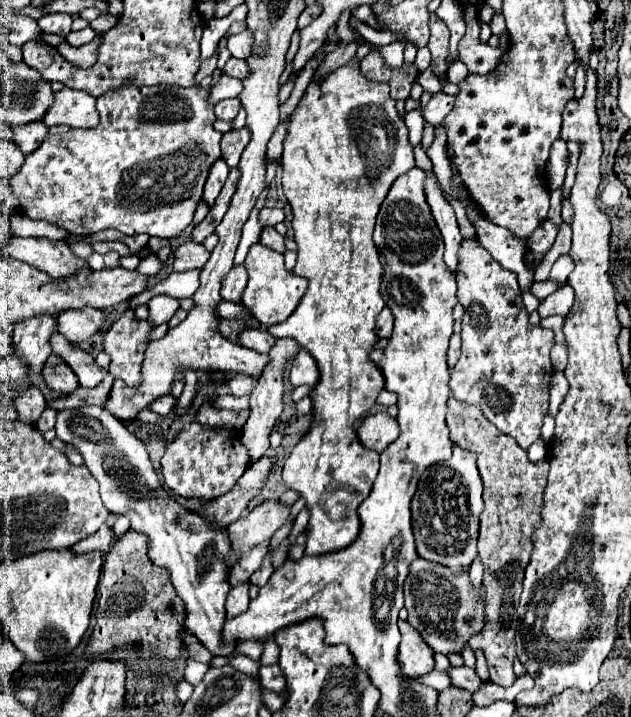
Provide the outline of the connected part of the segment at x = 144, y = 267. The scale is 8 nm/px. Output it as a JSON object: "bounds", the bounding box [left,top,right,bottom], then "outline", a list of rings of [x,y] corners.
{"bounds":[136,253,162,277],"outline":[[[150,253],[150,255],[146,255],[146,257],[140,259],[140,265],[138,265],[136,271],[142,273],[142,275],[146,275],[146,277],[150,277],[150,275],[156,275],[160,269],[162,269],[162,265],[160,265],[158,257],[154,253]]]}

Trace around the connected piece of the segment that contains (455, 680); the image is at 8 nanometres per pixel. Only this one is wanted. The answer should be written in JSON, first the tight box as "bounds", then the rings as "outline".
{"bounds":[448,665,480,691],"outline":[[[460,665],[460,667],[448,667],[448,677],[452,681],[452,685],[462,687],[466,691],[476,691],[476,687],[480,687],[480,677],[474,673],[474,669]]]}

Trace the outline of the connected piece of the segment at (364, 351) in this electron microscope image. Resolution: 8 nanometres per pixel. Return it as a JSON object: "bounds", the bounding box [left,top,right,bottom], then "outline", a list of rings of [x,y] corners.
{"bounds":[266,59,414,555],"outline":[[[352,59],[348,65],[338,67],[336,75],[326,75],[318,85],[308,85],[304,97],[300,99],[296,111],[292,113],[292,129],[288,129],[288,135],[284,139],[284,151],[282,151],[282,187],[284,187],[284,195],[292,205],[292,227],[294,227],[294,241],[298,245],[298,261],[294,267],[294,273],[300,277],[306,277],[310,281],[306,295],[302,297],[300,305],[296,307],[296,311],[280,325],[272,325],[266,327],[268,333],[272,333],[274,337],[294,337],[298,339],[298,343],[314,357],[318,371],[320,371],[320,379],[316,383],[316,387],[310,393],[312,399],[312,423],[310,423],[310,431],[302,437],[302,441],[292,449],[290,457],[284,463],[282,469],[282,479],[286,483],[286,487],[294,493],[298,493],[298,497],[302,497],[306,501],[306,509],[310,511],[310,519],[308,519],[308,527],[304,531],[306,535],[306,549],[304,555],[326,555],[326,553],[334,553],[340,551],[344,547],[350,547],[358,533],[360,533],[360,519],[358,519],[358,505],[368,497],[372,483],[378,475],[378,453],[364,449],[358,435],[356,435],[356,427],[354,423],[358,423],[360,417],[366,417],[368,411],[376,405],[376,397],[378,393],[384,389],[384,375],[380,371],[380,367],[370,361],[370,353],[374,351],[374,345],[380,341],[380,337],[374,333],[376,331],[376,317],[378,313],[386,307],[386,299],[380,293],[380,285],[384,279],[384,269],[380,265],[380,253],[376,251],[376,245],[372,241],[372,231],[376,225],[376,215],[380,211],[382,201],[386,199],[392,183],[396,181],[396,177],[400,177],[402,173],[410,171],[414,167],[414,155],[412,155],[412,147],[408,145],[408,127],[404,123],[402,117],[398,117],[396,111],[396,101],[390,97],[388,93],[388,85],[386,83],[372,83],[368,79],[362,79],[360,69],[358,69],[358,61]]]}

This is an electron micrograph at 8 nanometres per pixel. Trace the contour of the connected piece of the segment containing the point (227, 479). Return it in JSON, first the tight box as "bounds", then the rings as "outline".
{"bounds":[162,421,248,499],"outline":[[[192,421],[166,447],[162,457],[162,475],[166,487],[176,495],[214,499],[226,495],[236,485],[244,475],[248,461],[248,449],[242,443],[242,433],[224,427],[204,427],[198,421]]]}

